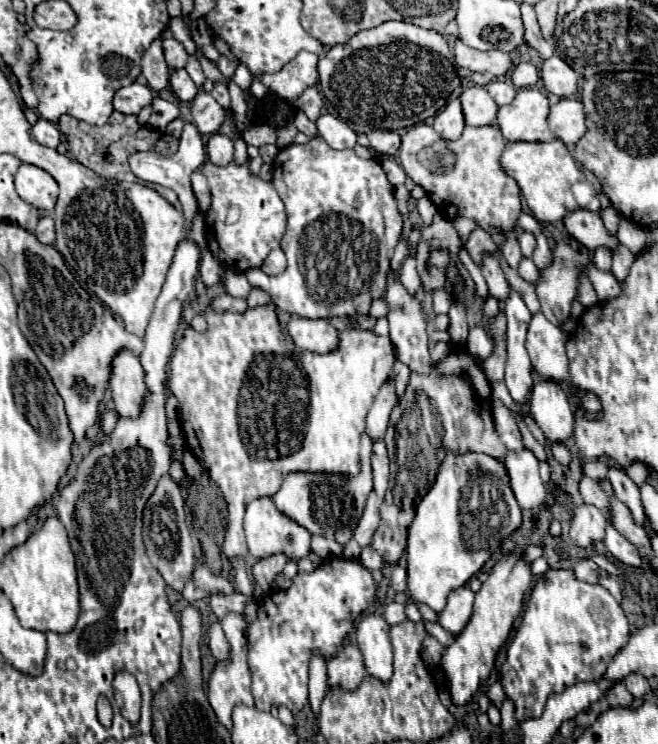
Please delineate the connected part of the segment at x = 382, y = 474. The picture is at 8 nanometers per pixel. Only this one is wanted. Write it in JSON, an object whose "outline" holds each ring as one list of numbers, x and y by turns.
{"outline":[[382,440,374,442,372,472,374,472,374,490,380,498,384,498,388,490,388,454,386,454,386,446]]}

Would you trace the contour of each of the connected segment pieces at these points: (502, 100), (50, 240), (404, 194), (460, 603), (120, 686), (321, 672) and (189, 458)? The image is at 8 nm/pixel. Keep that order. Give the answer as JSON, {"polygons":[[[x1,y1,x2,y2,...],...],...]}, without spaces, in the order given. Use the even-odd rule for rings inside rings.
{"polygons":[[[494,80,486,88,488,88,490,96,496,100,498,106,510,104,516,98,516,92,518,92,518,88,512,82,508,82,508,80]],[[50,216,40,218,34,236,42,242,42,244,54,244,54,220]],[[400,184,400,186,396,186,396,204,398,204,398,212,402,214,402,218,404,220,408,220,408,208,406,208,406,204,408,204,408,200,410,200,410,190,408,190,408,186,404,186,404,184]],[[468,586,452,590,446,608,442,610,442,614,438,614,438,624,444,630,452,632,454,636,460,634,472,616,472,604,474,604,474,592]],[[124,670,114,674,114,700,122,712,122,716,130,722,136,724,140,718,140,688,136,684,134,676,128,676]],[[314,652,310,656,310,706,314,716,318,714,320,702,328,690,328,674,326,674,326,660,322,654]],[[188,452,188,454,184,454,184,458,182,458,182,464,184,464,184,470,186,470,186,474,190,476,190,478,196,478,196,476,200,476,202,472,204,472,204,468,202,468,202,464]]]}

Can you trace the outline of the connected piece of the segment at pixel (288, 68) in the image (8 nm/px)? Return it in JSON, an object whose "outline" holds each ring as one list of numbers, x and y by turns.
{"outline":[[302,50,294,60,290,60,284,66,284,72,262,74,262,82,266,88,272,90,274,96,284,100,296,100,306,88,318,82,316,64,318,64,318,56]]}

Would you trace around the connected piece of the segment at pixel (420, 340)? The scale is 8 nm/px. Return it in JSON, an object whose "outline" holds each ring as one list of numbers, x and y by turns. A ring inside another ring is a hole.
{"outline":[[396,278,388,284,386,288,386,296,384,300,388,302,388,324,390,324,390,340,394,344,394,350,396,350,396,358,400,362,404,362,412,372,418,372,418,374,428,374,434,366,430,354,428,354,428,334,426,334,426,316,424,316,424,310,422,310,422,302,408,294,406,288,402,286,402,282]]}

